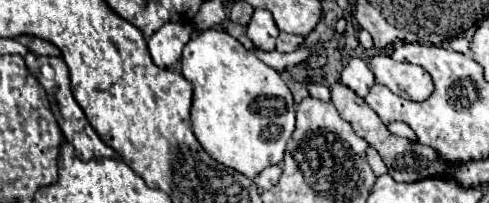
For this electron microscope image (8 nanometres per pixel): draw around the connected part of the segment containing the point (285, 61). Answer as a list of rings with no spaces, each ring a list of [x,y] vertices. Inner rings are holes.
[[[303,45],[299,47],[297,51],[293,53],[279,53],[279,51],[263,51],[263,49],[253,49],[253,53],[263,61],[267,63],[269,67],[273,67],[275,71],[279,73],[285,73],[285,71],[291,71],[297,63],[305,61],[309,55],[313,55],[313,49]]]

